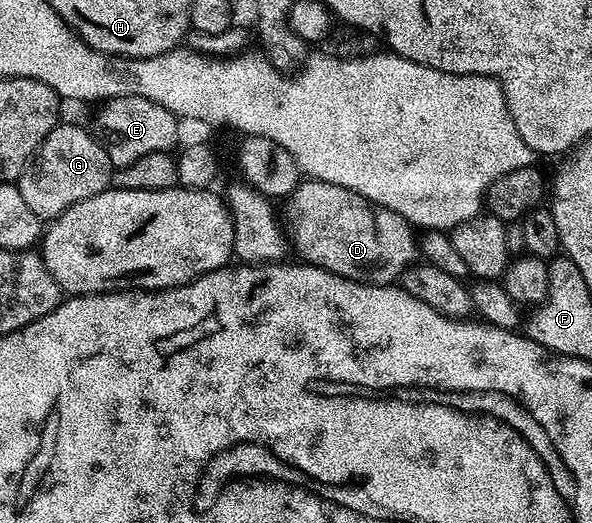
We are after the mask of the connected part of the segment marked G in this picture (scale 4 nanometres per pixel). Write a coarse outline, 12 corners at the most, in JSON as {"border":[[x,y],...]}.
{"border":[[59,123],[16,181],[43,222],[111,187],[108,154]]}

